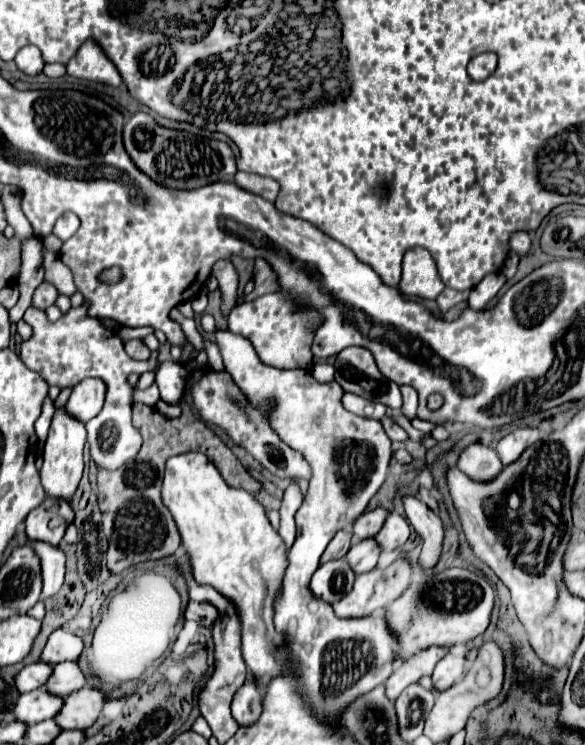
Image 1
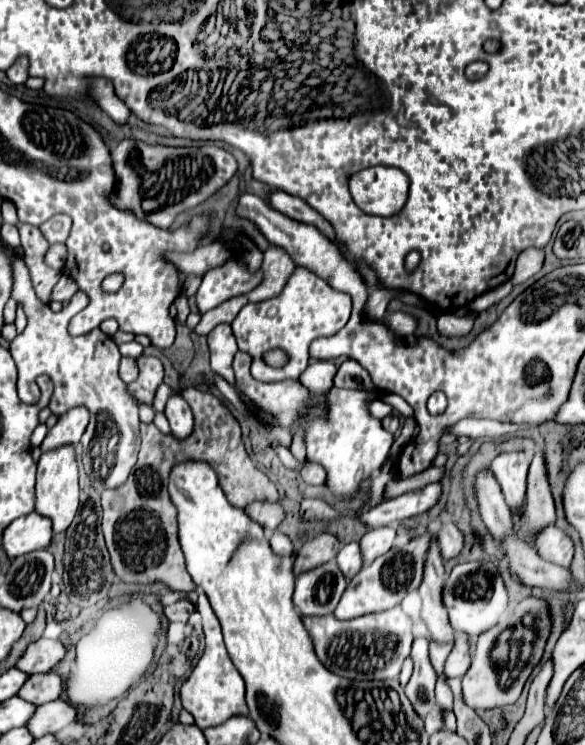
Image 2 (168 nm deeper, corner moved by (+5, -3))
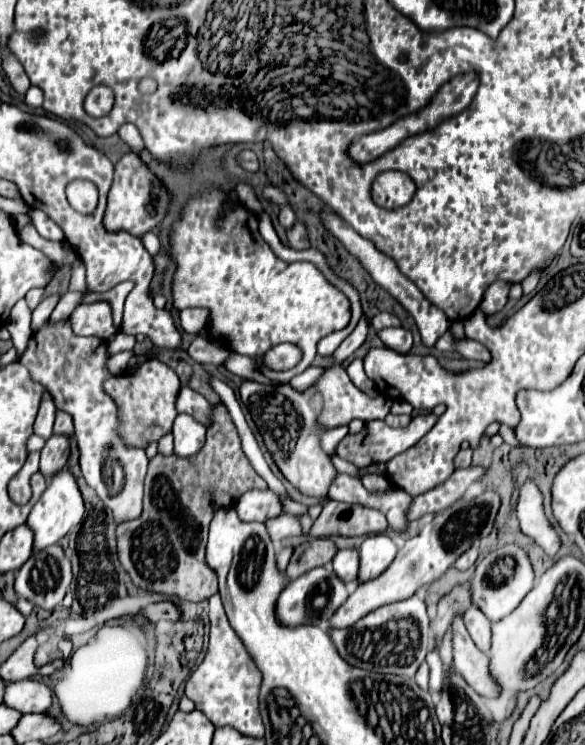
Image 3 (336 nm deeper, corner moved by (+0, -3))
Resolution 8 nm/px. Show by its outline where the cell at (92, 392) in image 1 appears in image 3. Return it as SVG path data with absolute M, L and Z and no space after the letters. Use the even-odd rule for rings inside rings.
M52 435L44 449L42 449L42 459L40 459L40 473L50 479L54 477L58 471L62 471L66 467L70 455L70 445L68 445L68 437L66 435Z

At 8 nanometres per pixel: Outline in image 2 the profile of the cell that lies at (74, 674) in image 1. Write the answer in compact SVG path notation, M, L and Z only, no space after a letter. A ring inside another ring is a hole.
M47 671L47 673L41 673L41 675L31 675L27 679L25 687L21 687L21 691L17 695L27 699L29 703L43 705L43 703L59 699L61 693L63 693L61 675L55 673L55 671Z

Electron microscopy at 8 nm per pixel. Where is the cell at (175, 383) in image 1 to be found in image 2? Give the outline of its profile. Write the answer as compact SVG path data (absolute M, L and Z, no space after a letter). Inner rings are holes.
M171 393L165 405L165 415L169 419L171 425L171 433L177 439L183 439L189 435L191 427L193 427L193 415L191 409L187 405L187 401L181 397L181 393Z

